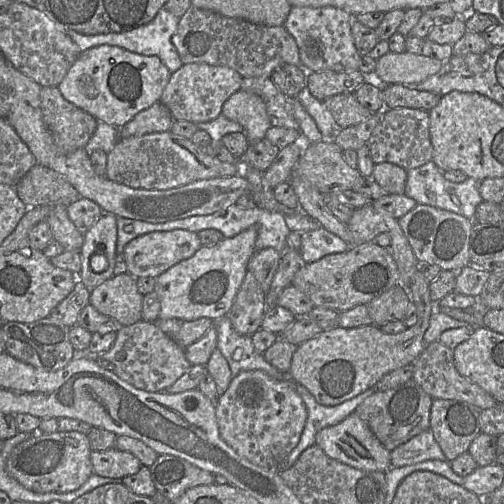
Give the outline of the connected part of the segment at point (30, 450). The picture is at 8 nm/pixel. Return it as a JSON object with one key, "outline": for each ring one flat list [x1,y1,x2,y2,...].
{"outline":[[78,431,36,432,11,452,6,469,25,488,38,493,66,493,81,487,93,474,88,436]]}

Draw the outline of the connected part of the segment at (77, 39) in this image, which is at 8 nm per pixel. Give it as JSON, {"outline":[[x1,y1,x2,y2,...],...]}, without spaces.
{"outline":[[165,5,158,11,156,16,147,24,141,25,135,29,107,34,84,35,74,30,67,30,68,35,78,45,80,53,89,48,100,45,113,45,122,47,128,51,147,56,158,56,171,73,177,71,182,65,177,49,173,44,173,36,177,31,179,17,171,13]]}

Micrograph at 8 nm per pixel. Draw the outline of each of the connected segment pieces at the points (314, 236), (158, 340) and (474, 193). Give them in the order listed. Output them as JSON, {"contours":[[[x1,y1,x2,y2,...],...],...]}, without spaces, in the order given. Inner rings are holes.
{"contours":[[[323,227,301,233,301,258,309,264,336,253,344,253,350,245]],[[141,320,133,325,122,327,117,332,113,346,101,354,100,360,109,360,115,367,115,374,132,386,148,392,167,392,184,373,192,366,185,355,185,348,178,345,153,322]],[[433,161,410,169,407,172,405,192,408,197,418,204,433,206,442,210,462,215,474,222,474,215,477,206,483,201,479,192,480,181,474,178,467,178,462,183,453,183,444,178,444,173]]]}

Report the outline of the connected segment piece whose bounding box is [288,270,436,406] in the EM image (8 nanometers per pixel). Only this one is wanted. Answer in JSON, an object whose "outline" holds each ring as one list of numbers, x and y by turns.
{"outline":[[419,270,407,293,417,309,415,325,396,334,387,334,374,324,354,328,336,326,321,331,297,346,288,377,296,384,304,386,319,404,334,406,373,388,391,371,412,364,425,348,424,333,436,309,430,297,429,282]]}

